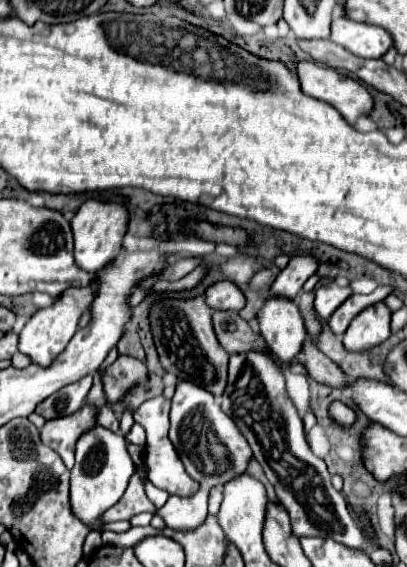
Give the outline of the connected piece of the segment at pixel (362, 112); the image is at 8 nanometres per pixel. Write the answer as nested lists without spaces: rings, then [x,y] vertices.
[[[300,60],[296,64],[296,78],[300,80],[300,88],[304,94],[310,94],[312,98],[318,98],[330,106],[334,106],[342,118],[352,124],[358,116],[366,116],[370,114],[372,110],[372,96],[368,94],[366,86],[334,68],[328,68],[328,66],[320,66],[316,62],[306,62],[306,60]]]

